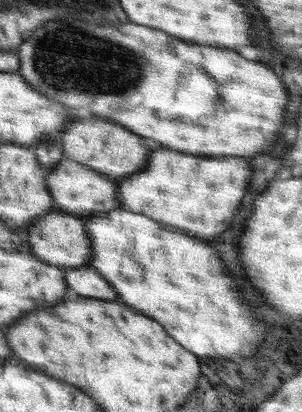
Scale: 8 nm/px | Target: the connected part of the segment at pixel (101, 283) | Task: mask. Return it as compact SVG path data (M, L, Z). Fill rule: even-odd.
M90 266L64 267L64 279L70 292L78 292L80 296L88 298L104 298L116 300L116 289Z

